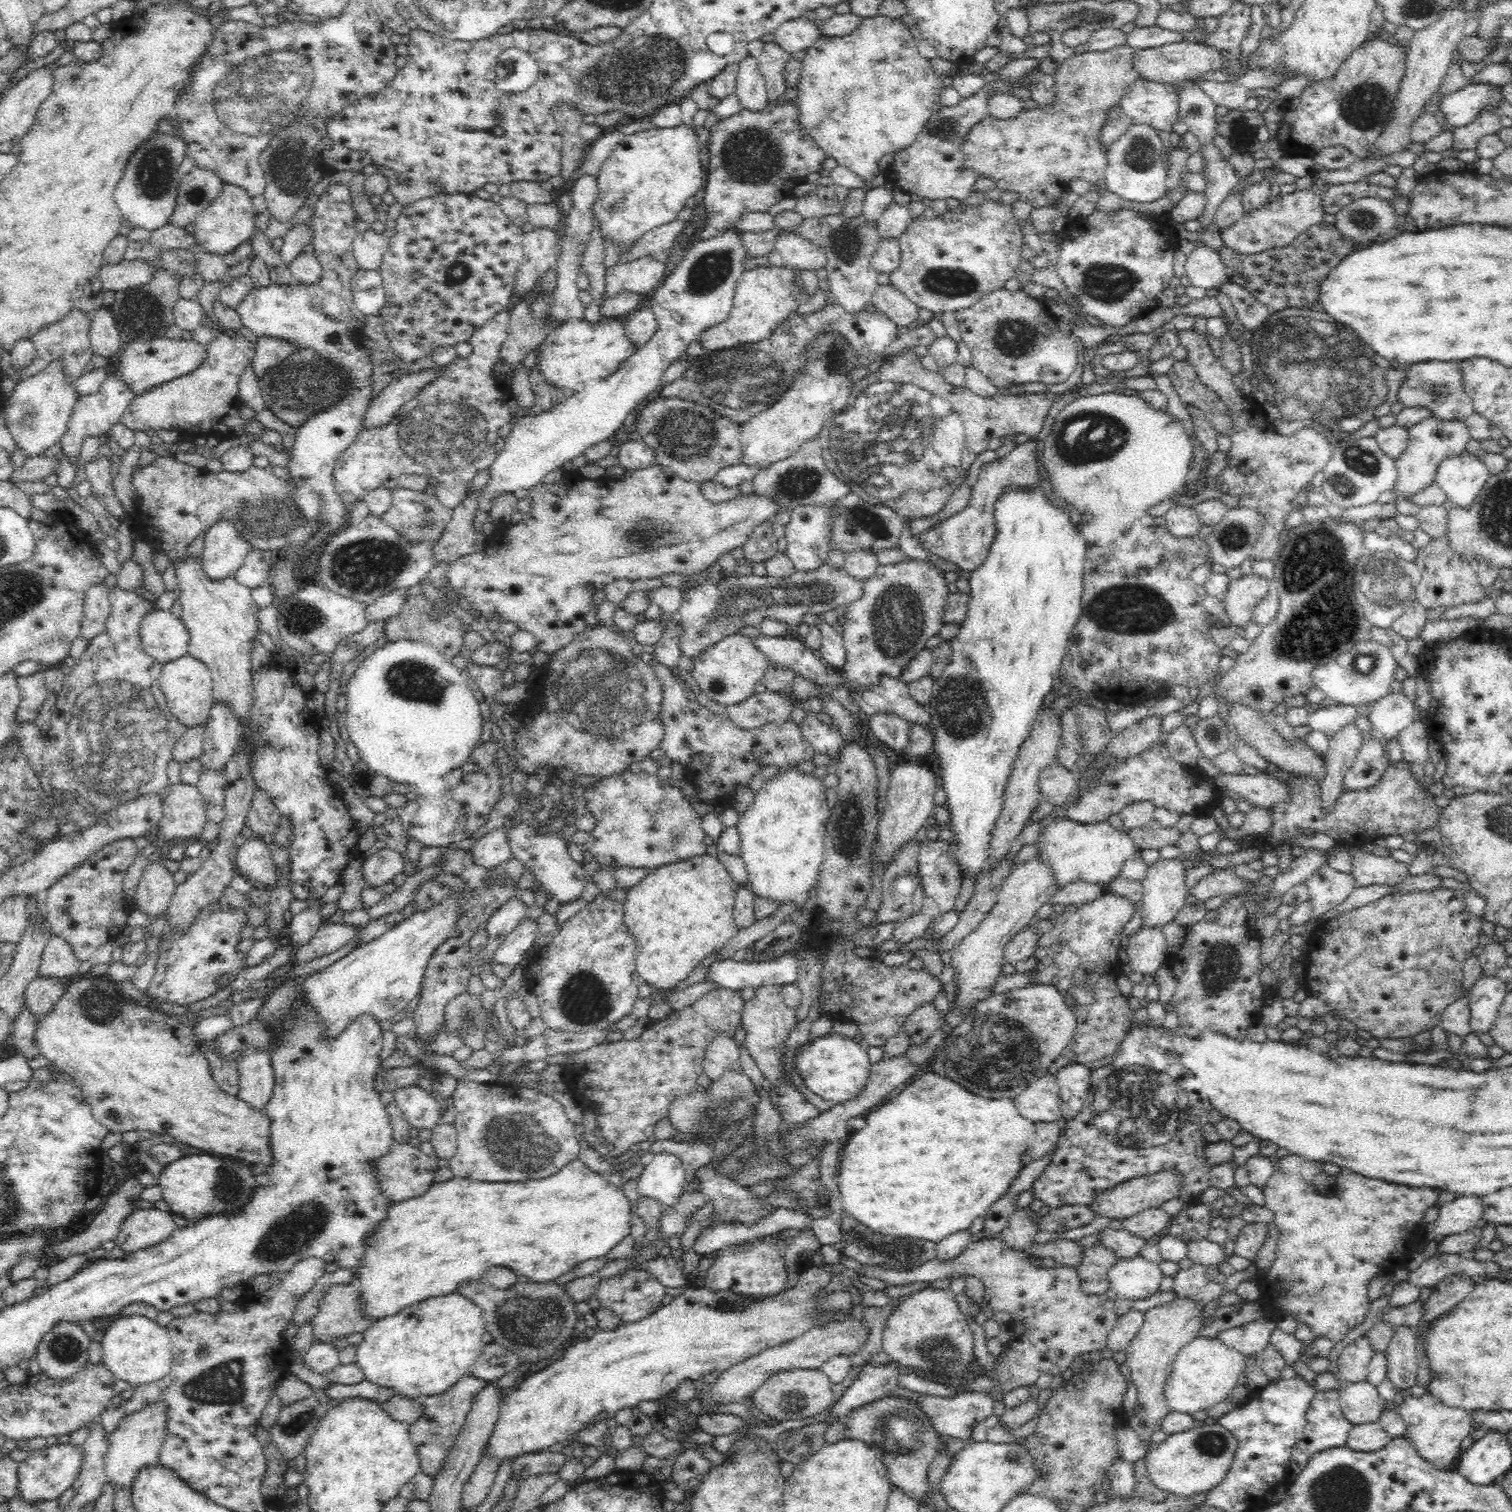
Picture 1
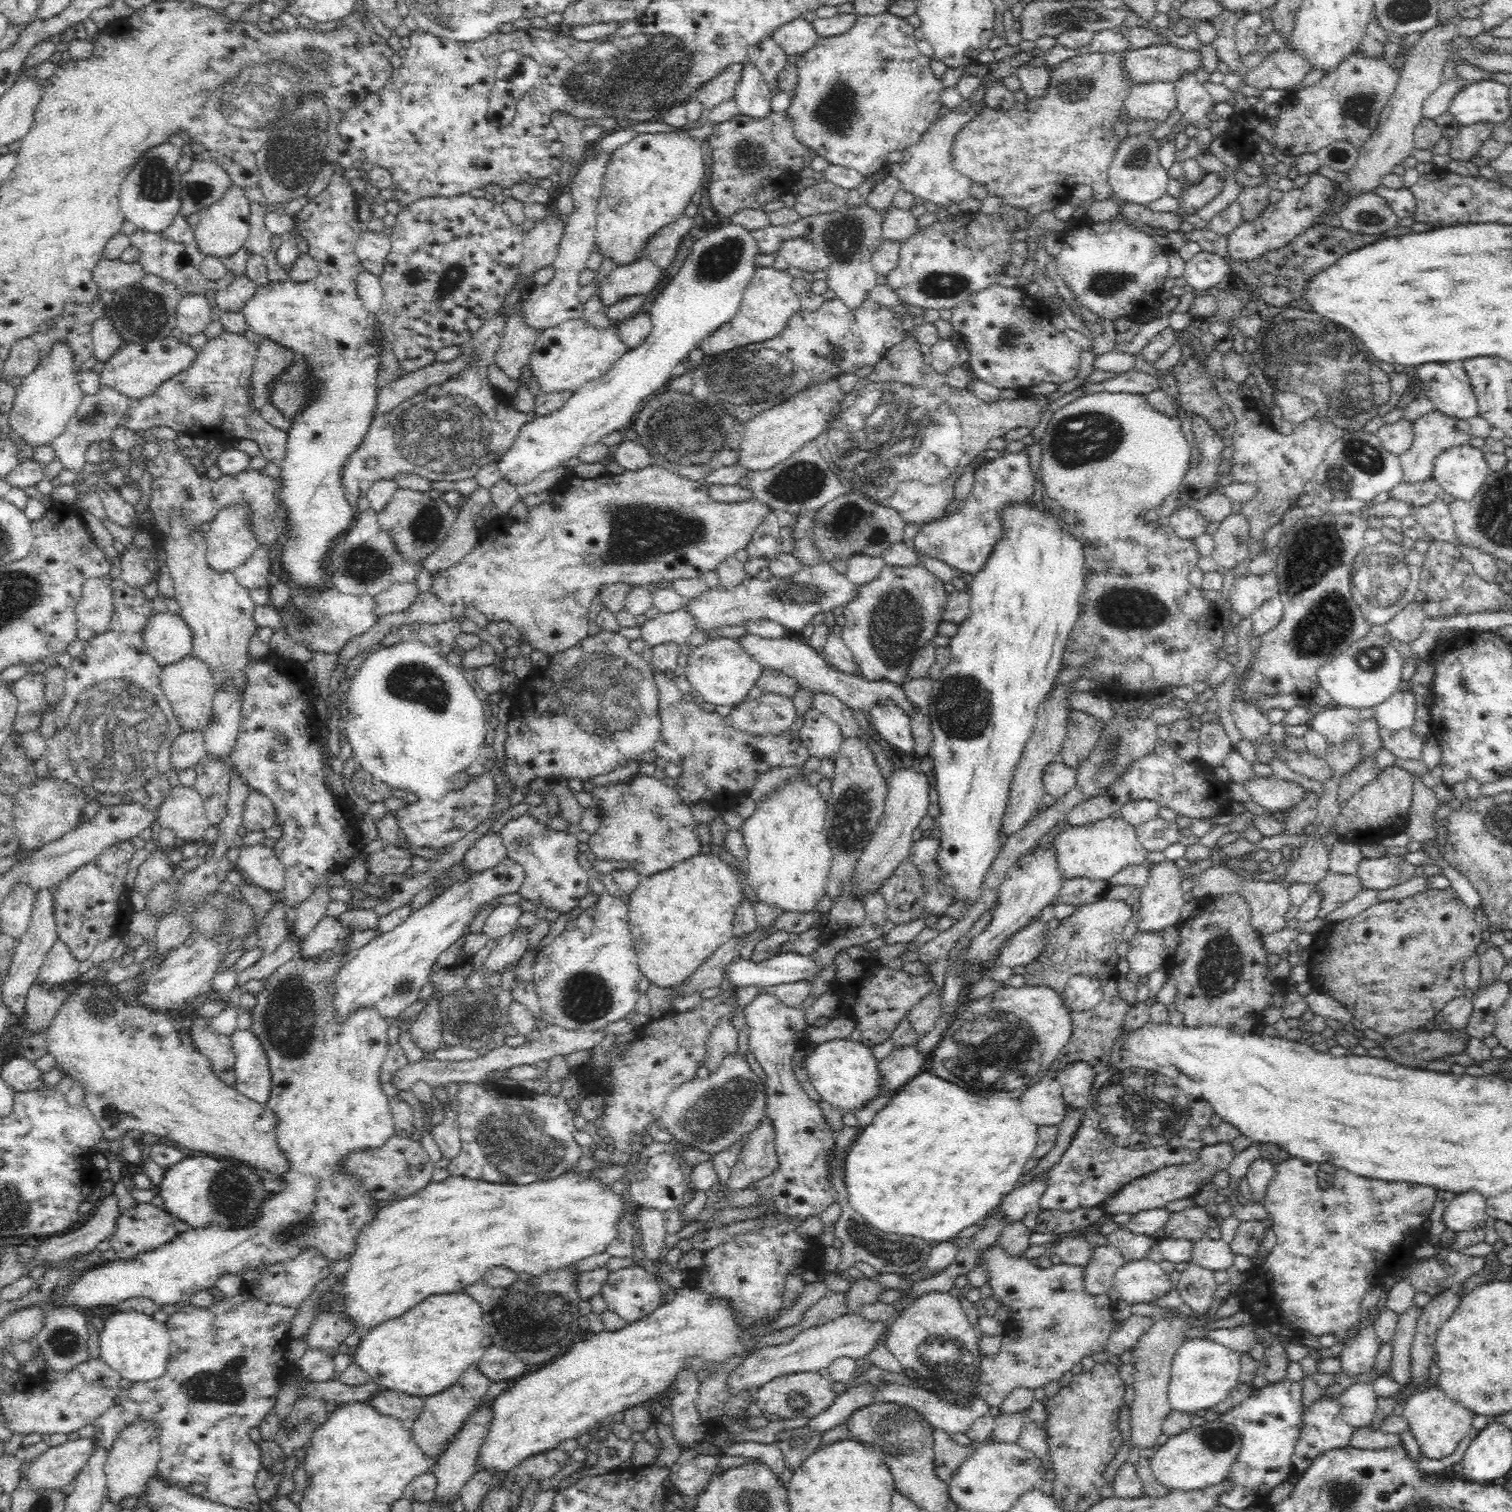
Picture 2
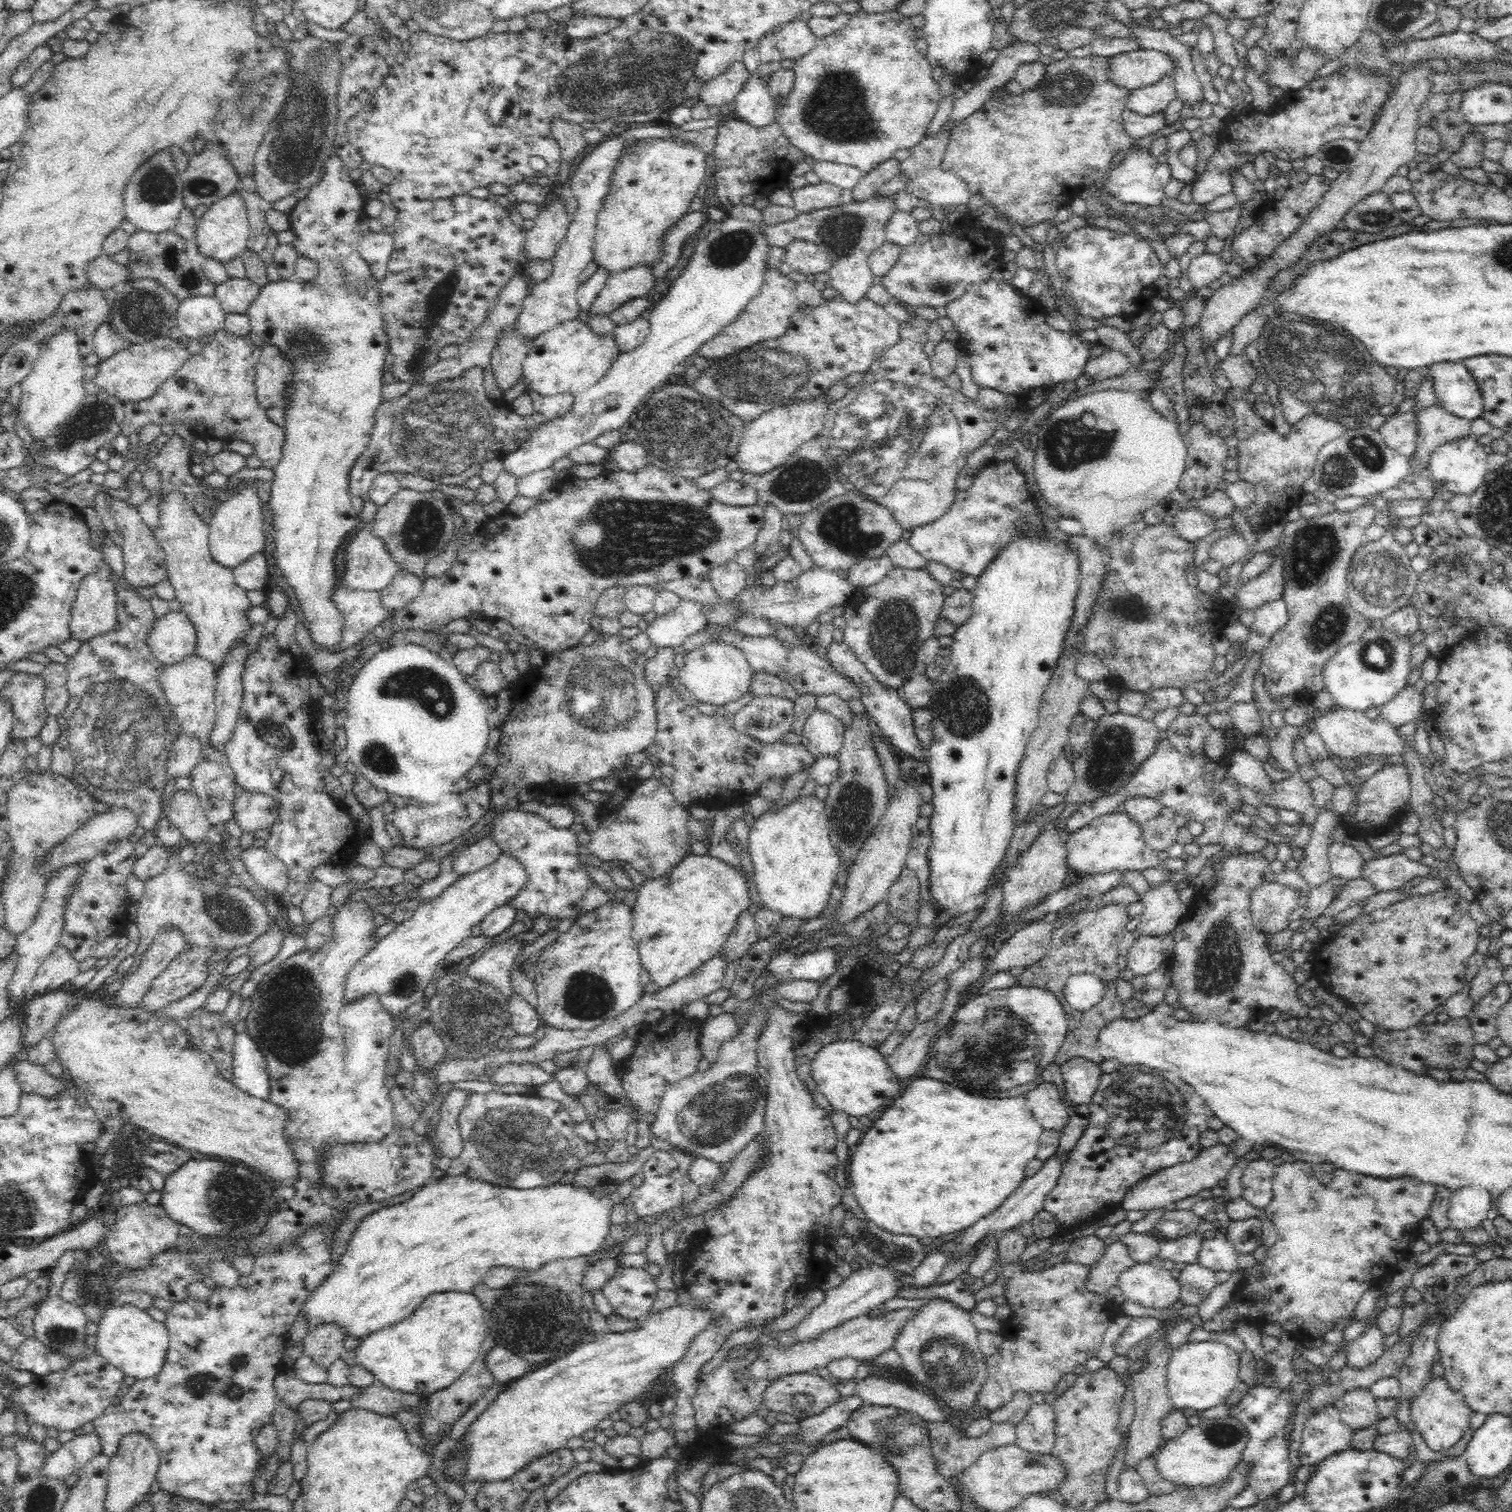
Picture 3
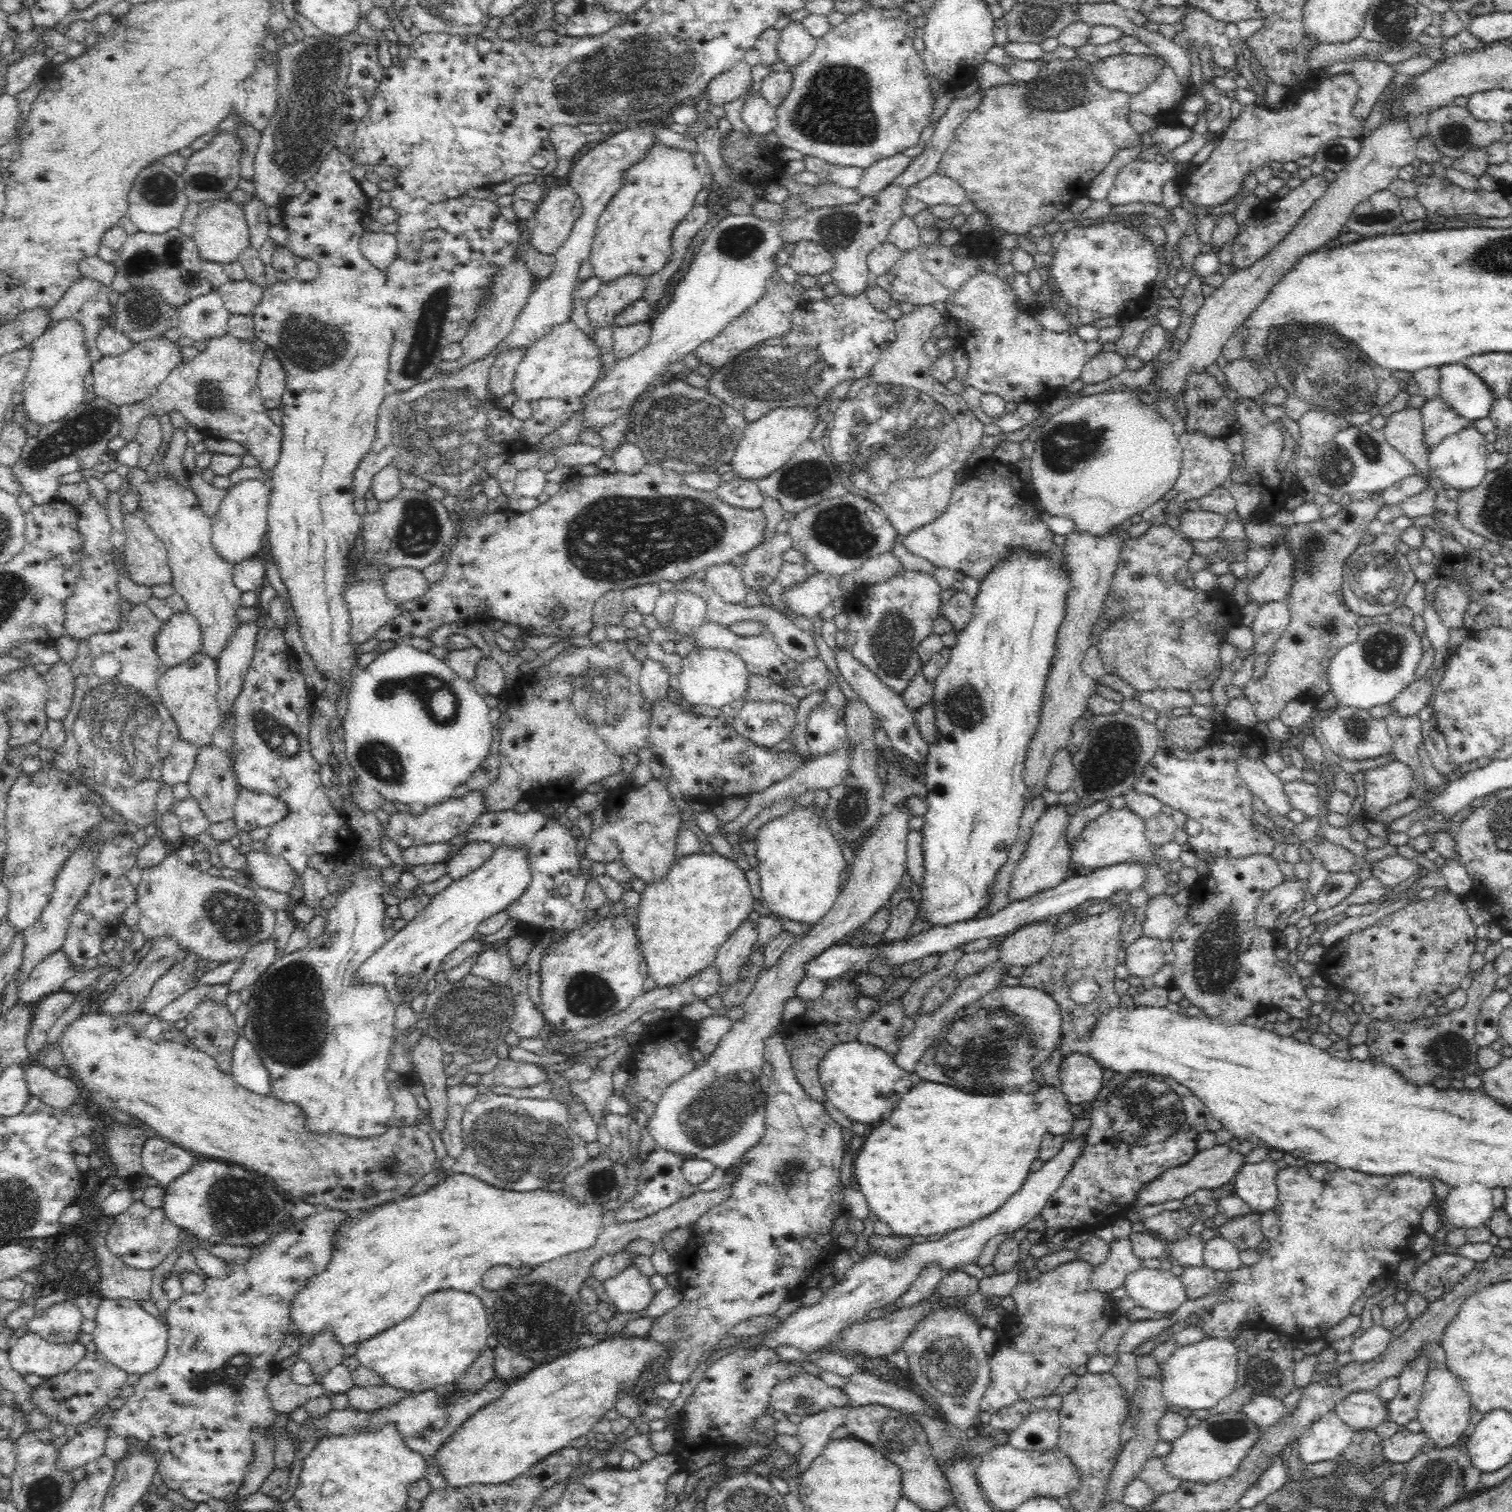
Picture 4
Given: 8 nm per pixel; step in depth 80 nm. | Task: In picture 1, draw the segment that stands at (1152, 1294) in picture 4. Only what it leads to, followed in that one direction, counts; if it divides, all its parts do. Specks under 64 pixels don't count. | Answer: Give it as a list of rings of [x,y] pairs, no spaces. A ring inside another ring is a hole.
[[[1138,1255],[1129,1259],[1118,1259],[1107,1272],[1109,1288],[1119,1298],[1130,1300],[1144,1299],[1155,1294],[1162,1277],[1158,1263]]]

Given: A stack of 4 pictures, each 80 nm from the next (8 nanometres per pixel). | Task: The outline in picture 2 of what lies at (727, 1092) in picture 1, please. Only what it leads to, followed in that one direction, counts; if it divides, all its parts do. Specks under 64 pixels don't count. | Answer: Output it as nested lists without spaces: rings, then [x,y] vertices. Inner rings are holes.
[[[736,1052],[736,1055],[734,1057],[732,1056],[725,1057],[725,1060],[721,1062],[716,1072],[710,1073],[709,1078],[706,1078],[705,1080],[696,1078],[691,1082],[686,1082],[685,1084],[682,1084],[679,1088],[676,1088],[665,1101],[664,1113],[662,1113],[662,1116],[660,1116],[661,1118],[656,1122],[660,1122],[659,1128],[662,1131],[668,1132],[674,1137],[673,1143],[675,1143],[676,1145],[681,1145],[684,1147],[690,1147],[692,1149],[704,1151],[706,1153],[710,1153],[710,1156],[712,1156],[717,1152],[724,1150],[725,1148],[732,1147],[740,1139],[744,1139],[750,1133],[754,1132],[754,1130],[756,1130],[758,1126],[760,1126],[762,1118],[764,1118],[763,1116],[764,1113],[766,1113],[766,1104],[767,1104],[767,1090],[764,1082],[762,1082],[762,1080],[760,1080],[760,1078],[751,1070],[749,1062],[747,1062],[746,1059],[744,1060],[744,1058],[742,1058],[738,1054],[738,1052]]]

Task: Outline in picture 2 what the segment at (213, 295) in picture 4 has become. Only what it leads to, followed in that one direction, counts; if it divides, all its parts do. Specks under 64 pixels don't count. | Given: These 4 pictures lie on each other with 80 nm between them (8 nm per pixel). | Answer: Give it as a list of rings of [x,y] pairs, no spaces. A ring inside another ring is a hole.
[[[202,294],[184,295],[176,307],[177,327],[190,336],[204,332],[211,321],[210,313],[210,305]]]

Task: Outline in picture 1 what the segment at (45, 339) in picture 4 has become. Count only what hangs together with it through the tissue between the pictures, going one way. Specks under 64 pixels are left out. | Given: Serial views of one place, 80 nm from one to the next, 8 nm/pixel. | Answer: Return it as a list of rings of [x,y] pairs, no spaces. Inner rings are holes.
[[[58,358],[35,376],[21,381],[2,408],[8,432],[12,434],[15,445],[27,458],[40,456],[44,450],[54,446],[66,434],[75,402],[80,398],[75,385],[66,381],[61,368],[62,363]]]

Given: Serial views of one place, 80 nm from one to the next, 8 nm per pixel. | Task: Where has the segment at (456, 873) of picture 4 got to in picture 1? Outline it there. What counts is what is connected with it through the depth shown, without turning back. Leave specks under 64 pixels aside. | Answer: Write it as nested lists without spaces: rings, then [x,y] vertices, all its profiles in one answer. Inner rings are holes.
[[[506,826],[487,832],[476,840],[470,849],[475,864],[483,868],[494,869],[502,862],[511,860],[512,851],[506,837]]]

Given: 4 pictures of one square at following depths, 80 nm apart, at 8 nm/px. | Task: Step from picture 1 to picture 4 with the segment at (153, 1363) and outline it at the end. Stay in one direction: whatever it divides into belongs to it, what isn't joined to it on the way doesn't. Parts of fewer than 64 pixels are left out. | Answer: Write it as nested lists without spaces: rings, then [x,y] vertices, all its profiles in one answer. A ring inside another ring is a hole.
[[[118,1298],[100,1300],[96,1310],[96,1327],[92,1333],[96,1349],[114,1366],[127,1374],[146,1374],[156,1370],[167,1351],[167,1325],[160,1318],[150,1315],[133,1300]]]

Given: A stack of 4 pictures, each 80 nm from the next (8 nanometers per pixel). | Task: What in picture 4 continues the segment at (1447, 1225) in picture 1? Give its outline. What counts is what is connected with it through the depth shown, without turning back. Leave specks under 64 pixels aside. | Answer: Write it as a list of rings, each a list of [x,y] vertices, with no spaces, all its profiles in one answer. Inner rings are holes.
[[[1468,1184],[1451,1190],[1445,1201],[1450,1226],[1459,1229],[1484,1225],[1494,1214],[1492,1192],[1484,1184]]]

